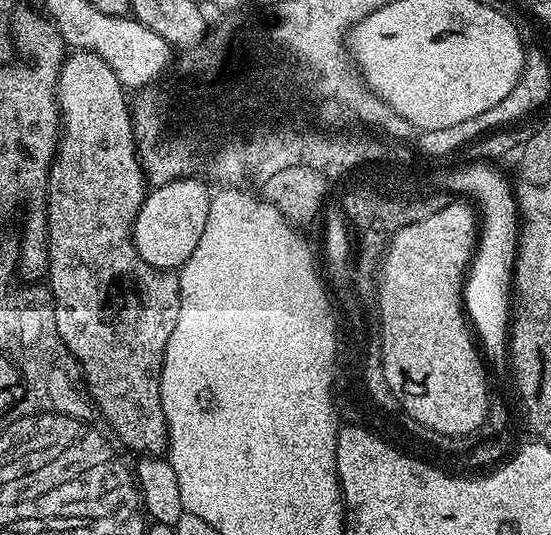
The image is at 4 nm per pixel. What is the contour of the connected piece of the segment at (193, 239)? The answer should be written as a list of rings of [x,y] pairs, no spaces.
[[[195,176],[175,178],[169,184],[156,186],[143,199],[141,208],[137,212],[137,220],[131,235],[135,241],[137,252],[145,264],[153,264],[158,270],[178,271],[193,256],[193,248],[197,248],[197,240],[201,240],[201,232],[205,232],[205,220],[209,220],[209,208],[211,207],[212,191],[207,191],[207,186]]]

